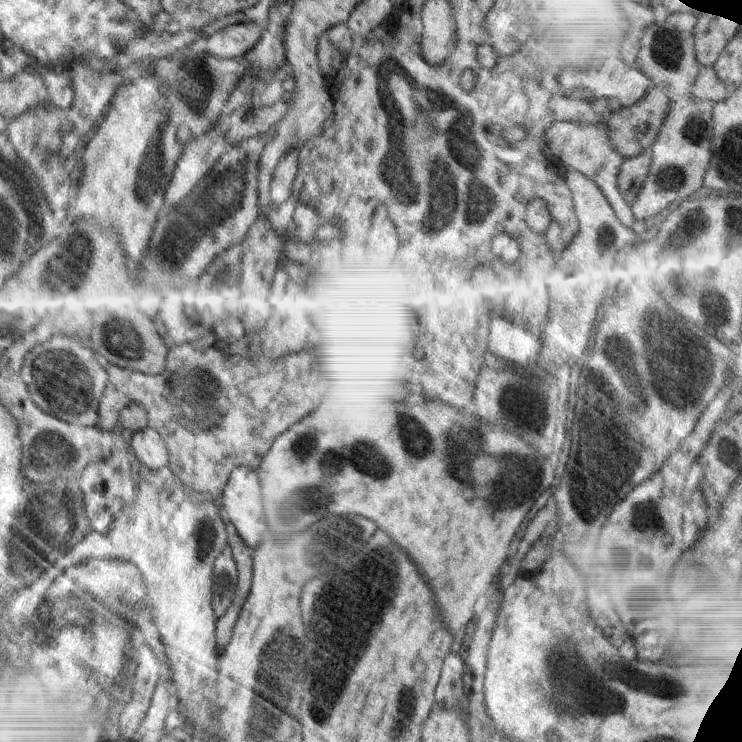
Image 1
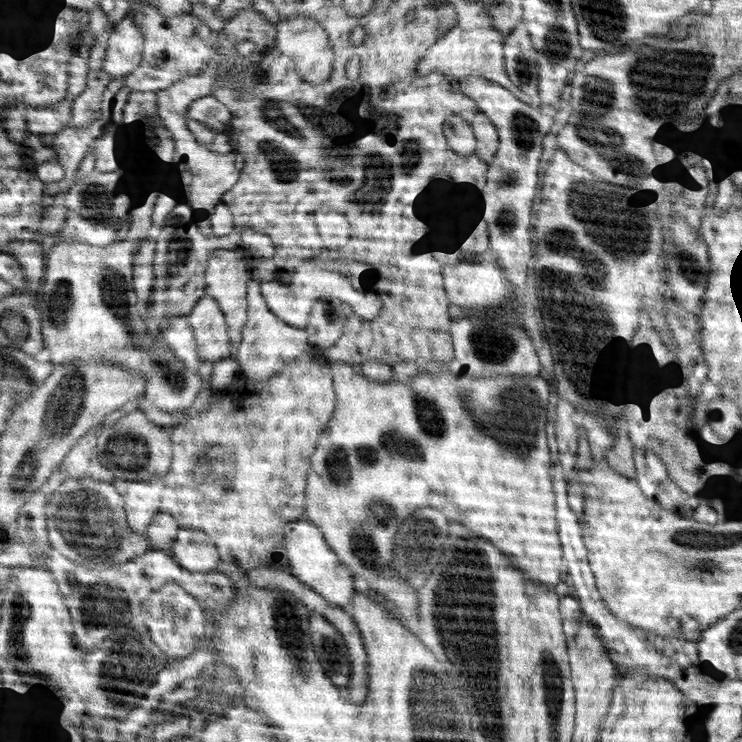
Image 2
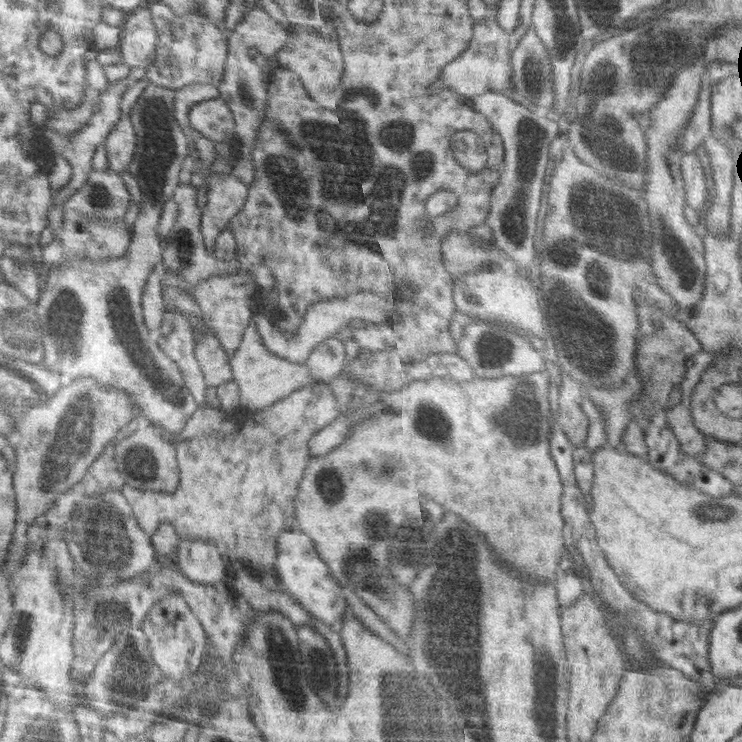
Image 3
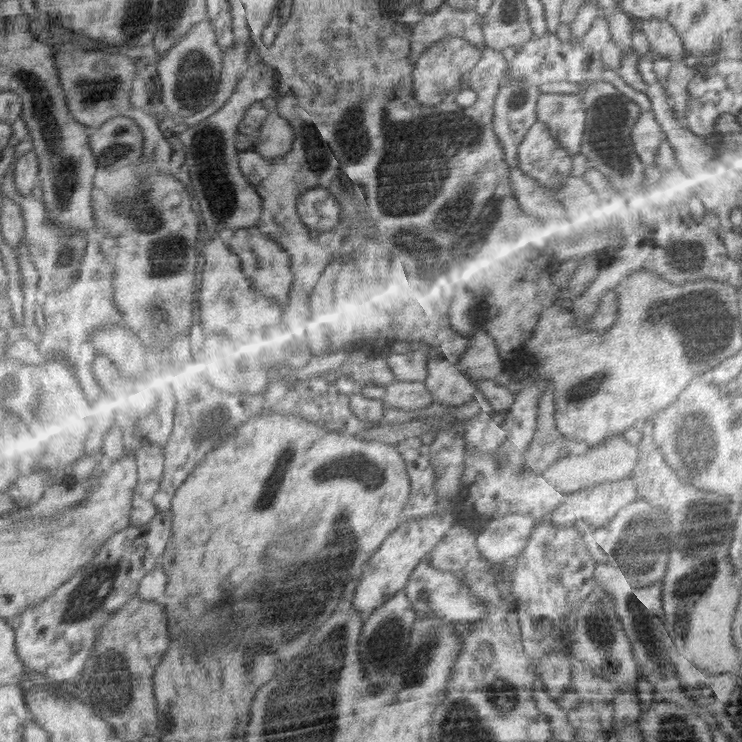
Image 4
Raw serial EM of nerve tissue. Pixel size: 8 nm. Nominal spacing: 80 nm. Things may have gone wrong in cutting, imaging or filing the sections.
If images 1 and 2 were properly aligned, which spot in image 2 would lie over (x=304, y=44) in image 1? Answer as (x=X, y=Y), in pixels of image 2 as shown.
(x=178, y=128)

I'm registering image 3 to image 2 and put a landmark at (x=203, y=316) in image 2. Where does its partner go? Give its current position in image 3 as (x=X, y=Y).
(x=204, y=344)

